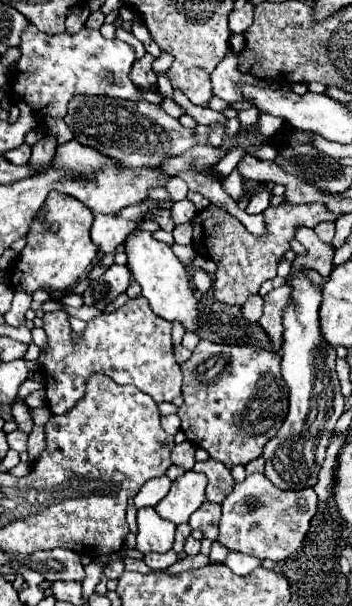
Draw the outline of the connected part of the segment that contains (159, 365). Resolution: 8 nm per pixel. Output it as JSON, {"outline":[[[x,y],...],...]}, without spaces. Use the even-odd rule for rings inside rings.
{"outline":[[[130,299],[114,313],[102,313],[94,317],[86,329],[80,333],[82,339],[72,339],[72,327],[66,311],[54,311],[44,315],[44,331],[48,335],[48,345],[40,353],[40,365],[46,379],[46,403],[50,413],[62,415],[82,399],[86,389],[86,377],[92,373],[106,373],[118,385],[134,385],[148,393],[156,403],[172,401],[180,397],[182,373],[180,365],[172,355],[172,325],[158,319],[146,299]]]}

